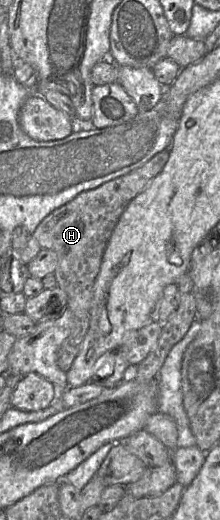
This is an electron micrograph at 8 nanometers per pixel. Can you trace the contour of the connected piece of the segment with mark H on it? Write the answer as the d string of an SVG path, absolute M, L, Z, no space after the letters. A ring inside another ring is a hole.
M169 148L157 153L138 169L108 181L95 189L79 193L46 216L33 236L42 248L54 251L58 263L54 271L58 287L67 294L67 309L73 313L73 331L57 352L58 367L67 372L78 355L89 328L93 287L110 236L128 204L162 171L169 159Z

